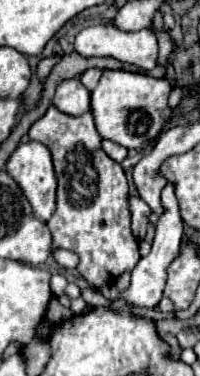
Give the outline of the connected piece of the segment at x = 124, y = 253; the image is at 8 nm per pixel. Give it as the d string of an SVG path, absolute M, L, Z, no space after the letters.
M50 107L46 115L30 127L28 137L44 143L52 153L54 167L60 169L56 211L48 221L52 251L74 251L80 257L80 275L94 287L114 283L124 271L132 271L140 253L138 241L130 229L128 181L122 167L102 151L102 139L94 127L94 117L90 113L72 117Z

